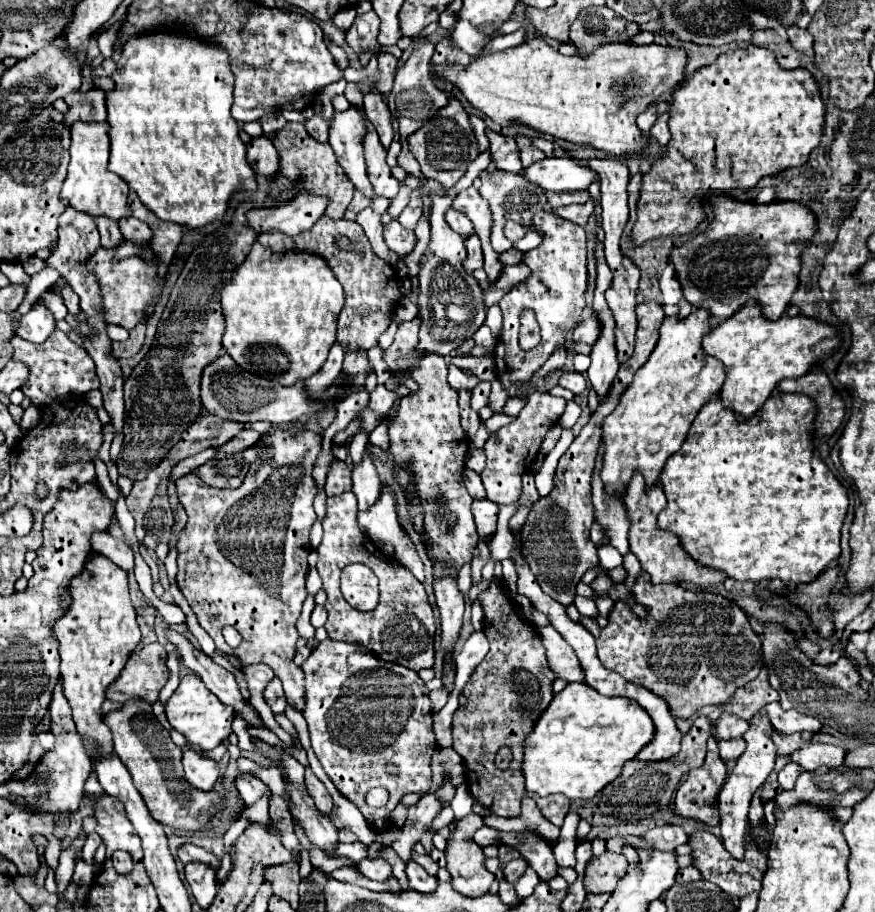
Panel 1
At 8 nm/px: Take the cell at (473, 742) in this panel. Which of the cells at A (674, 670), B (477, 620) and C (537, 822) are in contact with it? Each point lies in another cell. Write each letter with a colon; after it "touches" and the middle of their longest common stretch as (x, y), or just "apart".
A: apart
B: touches (483, 611)
C: touches (514, 816)

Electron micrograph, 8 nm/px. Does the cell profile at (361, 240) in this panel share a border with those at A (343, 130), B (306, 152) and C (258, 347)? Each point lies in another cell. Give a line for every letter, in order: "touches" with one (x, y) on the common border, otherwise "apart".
A: apart
B: touches (333, 217)
C: touches (328, 267)

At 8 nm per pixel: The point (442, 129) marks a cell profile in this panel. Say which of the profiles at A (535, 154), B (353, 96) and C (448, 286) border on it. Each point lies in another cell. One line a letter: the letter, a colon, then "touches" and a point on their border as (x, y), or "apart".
A: apart
B: apart
C: touches (464, 173)

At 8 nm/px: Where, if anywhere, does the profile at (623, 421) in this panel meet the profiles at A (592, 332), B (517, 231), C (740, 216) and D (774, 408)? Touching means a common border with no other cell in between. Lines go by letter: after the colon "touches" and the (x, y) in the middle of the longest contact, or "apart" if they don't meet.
A: apart
B: apart
C: touches (708, 311)
D: touches (685, 437)

